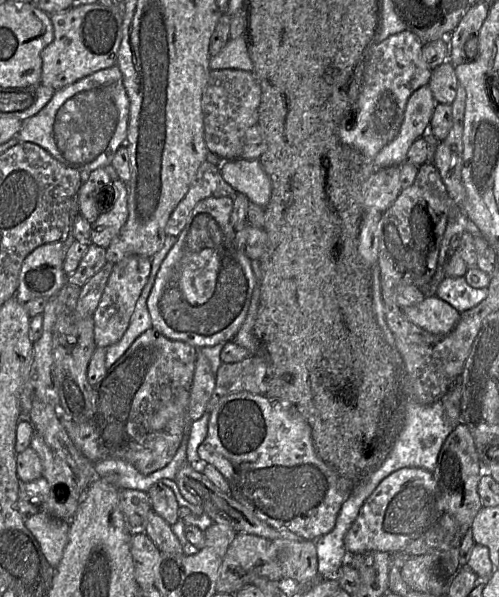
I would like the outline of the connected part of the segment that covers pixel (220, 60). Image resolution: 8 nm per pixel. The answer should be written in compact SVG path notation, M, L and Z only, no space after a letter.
M242 35L229 39L215 56L210 56L209 68L210 70L239 69L252 72L253 63L245 37Z

